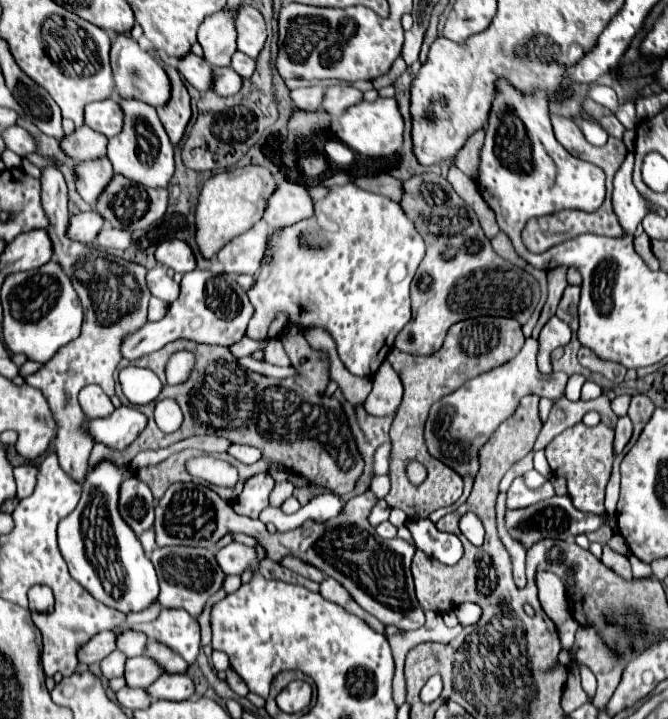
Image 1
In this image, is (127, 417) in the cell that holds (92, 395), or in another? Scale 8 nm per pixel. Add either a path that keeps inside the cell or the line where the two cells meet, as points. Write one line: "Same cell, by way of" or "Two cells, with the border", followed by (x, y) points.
Two cells, with the border (88, 419), (106, 418), (107, 416), (110, 416), (116, 409)

